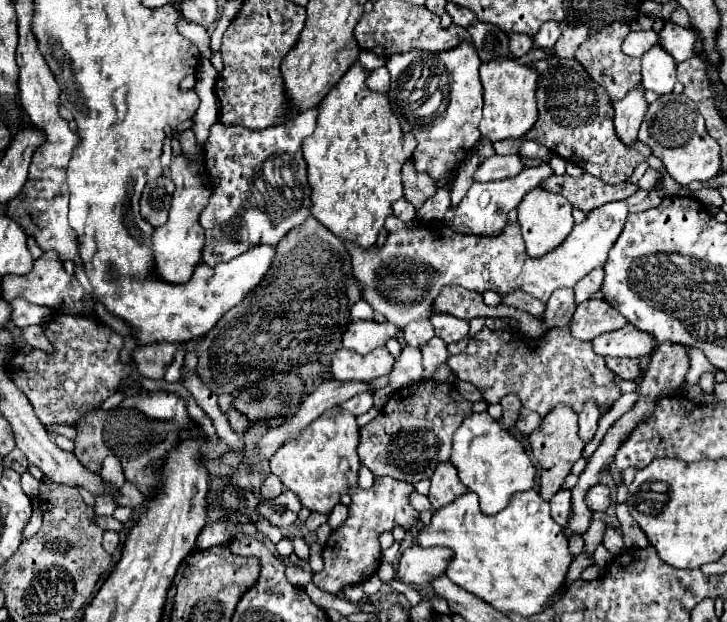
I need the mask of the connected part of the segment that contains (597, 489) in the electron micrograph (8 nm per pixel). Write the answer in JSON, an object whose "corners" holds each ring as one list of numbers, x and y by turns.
{"corners":[[602,483,594,485,586,493,586,505,592,513,602,513,610,507,610,489]]}

